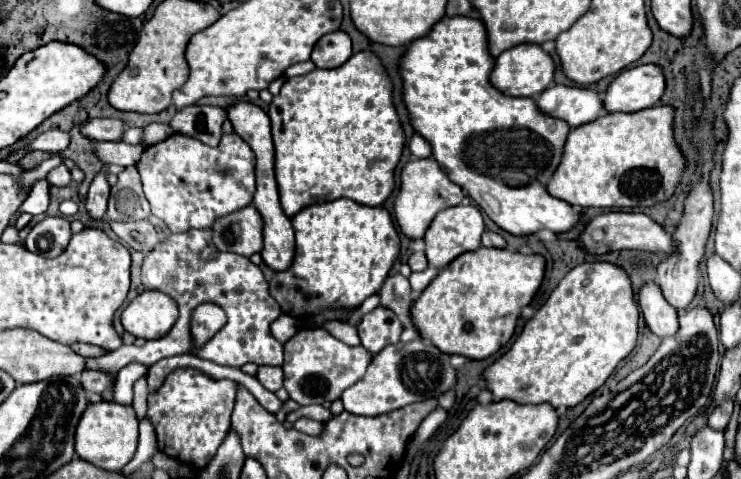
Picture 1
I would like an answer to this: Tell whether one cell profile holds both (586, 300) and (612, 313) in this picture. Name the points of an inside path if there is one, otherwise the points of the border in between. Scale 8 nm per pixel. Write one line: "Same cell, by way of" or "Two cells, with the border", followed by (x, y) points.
Same cell, by way of (607, 317)

